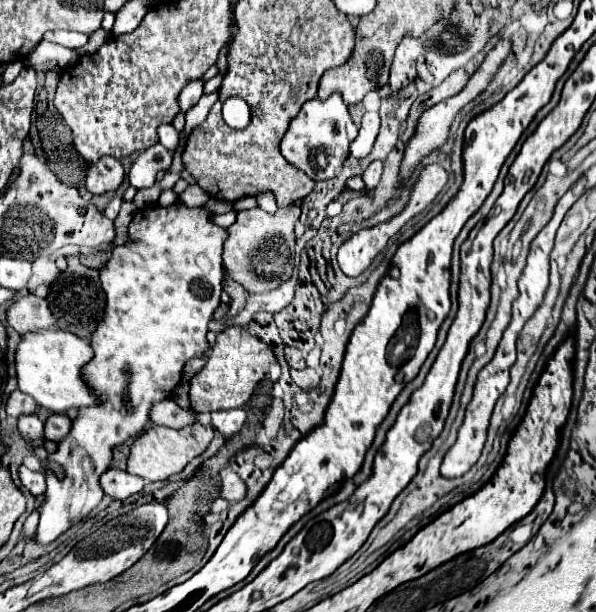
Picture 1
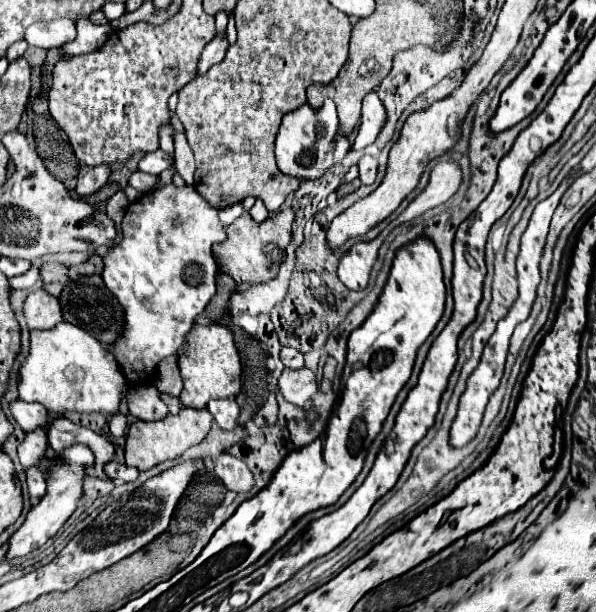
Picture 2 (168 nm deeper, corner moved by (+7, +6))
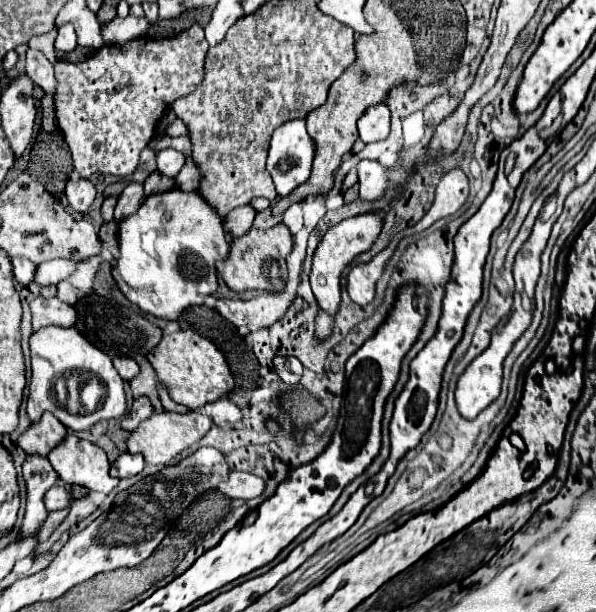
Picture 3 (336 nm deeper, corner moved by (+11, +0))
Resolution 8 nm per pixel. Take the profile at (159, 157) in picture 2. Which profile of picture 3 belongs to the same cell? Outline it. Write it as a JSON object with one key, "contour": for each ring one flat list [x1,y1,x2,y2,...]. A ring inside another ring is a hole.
{"contour":[[164,149,164,151,160,151,156,155,158,171,164,173,164,175,168,175,168,177,176,177,178,171,182,169,184,161,186,161,186,157,180,151,176,151,176,149]]}

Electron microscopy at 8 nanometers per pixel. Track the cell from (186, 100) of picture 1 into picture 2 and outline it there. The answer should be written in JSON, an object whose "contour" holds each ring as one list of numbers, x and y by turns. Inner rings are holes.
{"contour":[[216,35,214,41,210,41,210,43,204,47,202,55,200,55,198,69,196,69,196,77,206,75,210,67,218,65,218,63,224,59,226,49,228,49,228,41,226,41,226,37,218,37,218,35]]}

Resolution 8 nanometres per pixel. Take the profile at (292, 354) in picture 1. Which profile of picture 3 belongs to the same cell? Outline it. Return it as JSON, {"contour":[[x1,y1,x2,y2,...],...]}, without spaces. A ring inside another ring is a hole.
{"contour":[[274,357,274,371,286,385,296,385,302,377,302,363,296,357]]}

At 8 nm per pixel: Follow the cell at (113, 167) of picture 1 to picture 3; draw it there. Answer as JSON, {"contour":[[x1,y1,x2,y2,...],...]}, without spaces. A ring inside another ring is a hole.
{"contour":[[74,177,66,183,66,189,64,189,64,195,70,203,70,207,78,213,84,213,92,201,94,201,94,195,96,195,96,189,94,185,88,181,88,179,82,179,82,177]]}

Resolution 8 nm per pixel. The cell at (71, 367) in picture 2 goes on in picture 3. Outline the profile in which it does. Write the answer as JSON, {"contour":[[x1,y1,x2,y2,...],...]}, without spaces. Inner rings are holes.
{"contour":[[48,325,36,333,32,333,30,337,30,363,32,363,32,381,30,381,30,395,28,395,28,417,32,421,38,421,42,417,44,411,50,411,56,419,60,419,60,423,70,429,70,431,82,431,82,429,90,429,94,423,102,421,102,419,118,419,126,413,126,393,124,393,124,381,118,375,118,371,112,365,112,359,108,355,104,355,100,349,92,347,88,343,88,339,76,331,76,327,58,327,58,325],[66,371,88,371,92,375,96,375,104,387,106,387,106,397,102,401,102,405,90,413,90,415,72,415,66,409,60,409,54,401,54,381,64,375]]}

